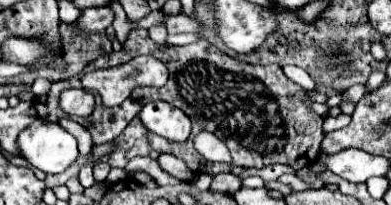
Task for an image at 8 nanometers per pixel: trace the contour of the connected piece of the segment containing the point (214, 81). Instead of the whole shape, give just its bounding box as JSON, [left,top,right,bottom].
[70,29,323,173]

